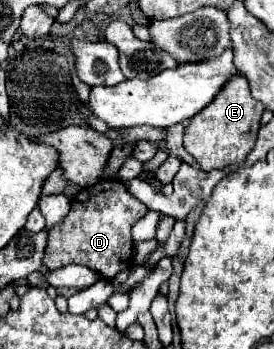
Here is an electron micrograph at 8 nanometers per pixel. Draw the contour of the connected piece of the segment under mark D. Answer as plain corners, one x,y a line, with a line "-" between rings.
105,178
95,186
83,188
71,200
71,210
65,220
49,230
43,264
49,270
59,270
69,264
81,264
101,274
103,280
113,280
121,270
129,268
129,258
133,252
131,228
147,212
149,208
139,202
119,180

